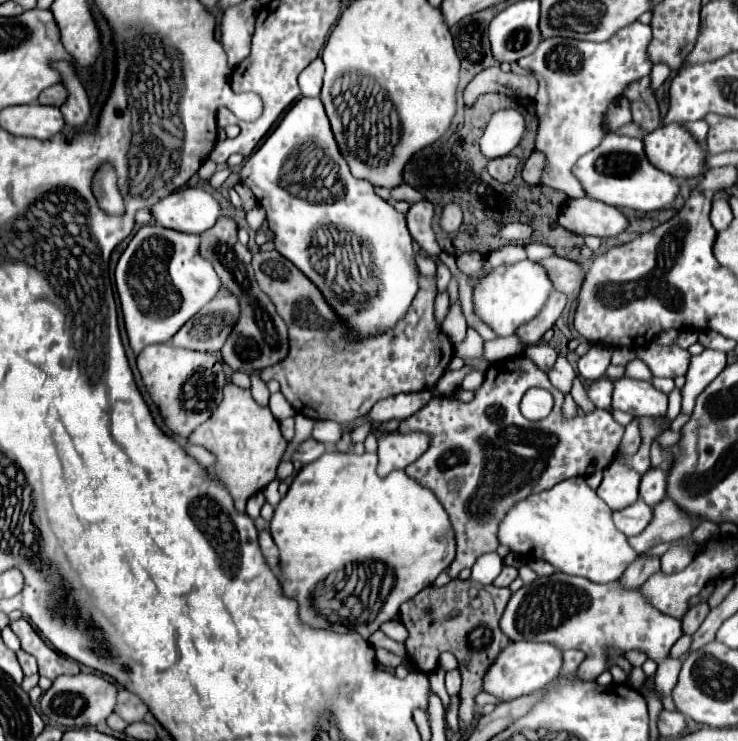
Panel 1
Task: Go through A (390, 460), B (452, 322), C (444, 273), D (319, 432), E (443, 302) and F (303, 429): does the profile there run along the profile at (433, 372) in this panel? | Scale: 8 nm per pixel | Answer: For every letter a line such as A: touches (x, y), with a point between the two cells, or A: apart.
A: apart
B: touches (445, 334)
C: touches (436, 286)
D: touches (331, 420)
E: touches (434, 309)
F: touches (306, 416)

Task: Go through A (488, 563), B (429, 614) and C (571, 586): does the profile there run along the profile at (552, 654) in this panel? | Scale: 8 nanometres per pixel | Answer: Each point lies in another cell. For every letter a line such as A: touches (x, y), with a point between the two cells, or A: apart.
A: apart
B: touches (493, 663)
C: touches (539, 641)

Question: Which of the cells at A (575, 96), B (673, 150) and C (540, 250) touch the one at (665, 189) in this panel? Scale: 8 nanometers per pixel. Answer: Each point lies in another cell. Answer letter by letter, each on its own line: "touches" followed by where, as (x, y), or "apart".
A: touches (582, 157)
B: touches (655, 165)
C: apart

